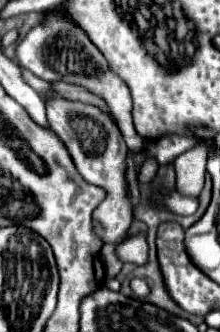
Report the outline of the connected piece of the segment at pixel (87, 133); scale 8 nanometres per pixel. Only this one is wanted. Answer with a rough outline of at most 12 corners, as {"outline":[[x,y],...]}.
{"outline":[[50,91],[52,131],[78,173],[106,189],[112,211],[94,213],[106,243],[120,243],[132,223],[126,183],[128,147],[108,113]]}

